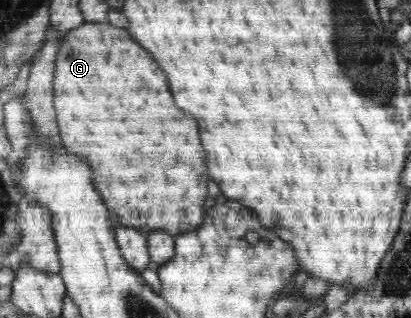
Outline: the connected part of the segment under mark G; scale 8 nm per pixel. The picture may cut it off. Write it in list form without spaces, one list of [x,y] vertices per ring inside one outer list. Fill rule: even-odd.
[[[86,21],[80,28],[61,36],[55,74],[53,105],[61,144],[65,150],[88,162],[94,188],[102,194],[104,204],[114,210],[120,224],[134,226],[147,236],[154,230],[166,230],[176,238],[182,232],[196,230],[202,222],[208,196],[206,186],[210,176],[206,154],[198,138],[196,120],[174,104],[166,74],[152,56],[130,38],[126,29],[116,28],[108,22]]]

